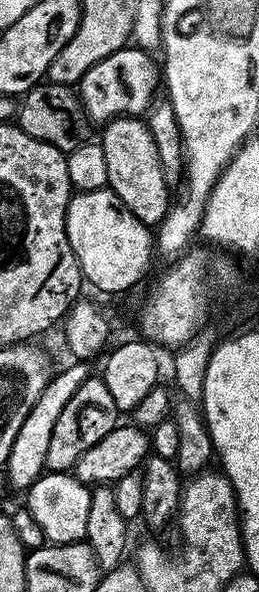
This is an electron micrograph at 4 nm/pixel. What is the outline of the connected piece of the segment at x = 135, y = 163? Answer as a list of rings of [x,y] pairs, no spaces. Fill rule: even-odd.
[[[117,117],[103,127],[102,145],[105,152],[107,185],[143,226],[155,228],[168,214],[170,183],[162,172],[162,160],[158,160],[158,144],[150,132],[147,121],[139,117]]]

